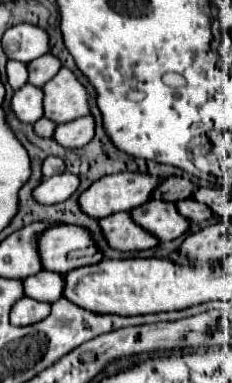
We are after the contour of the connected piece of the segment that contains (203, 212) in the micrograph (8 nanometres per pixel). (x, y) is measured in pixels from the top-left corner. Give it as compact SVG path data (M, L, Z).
M185 199L185 201L177 201L177 209L189 217L193 223L199 223L199 221L205 221L205 219L211 219L213 217L213 211L205 205L205 203L199 203L197 199Z

